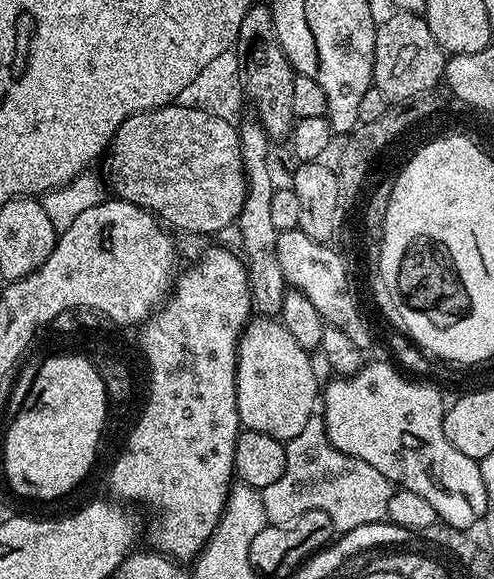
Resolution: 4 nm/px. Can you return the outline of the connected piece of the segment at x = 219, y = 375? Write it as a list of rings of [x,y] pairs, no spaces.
[[[220,249],[204,253],[197,262],[199,270],[187,270],[184,274],[182,271],[174,279],[173,289],[161,308],[138,327],[139,346],[143,349],[143,358],[151,373],[151,387],[147,390],[147,403],[135,427],[127,434],[127,443],[119,459],[111,466],[114,497],[124,498],[119,499],[124,503],[144,502],[159,510],[159,522],[151,526],[150,545],[158,553],[176,560],[195,560],[202,553],[222,519],[235,478],[233,452],[237,448],[241,429],[235,365],[239,355],[239,338],[253,317],[253,303],[244,259],[238,253],[230,254],[230,249]]]

